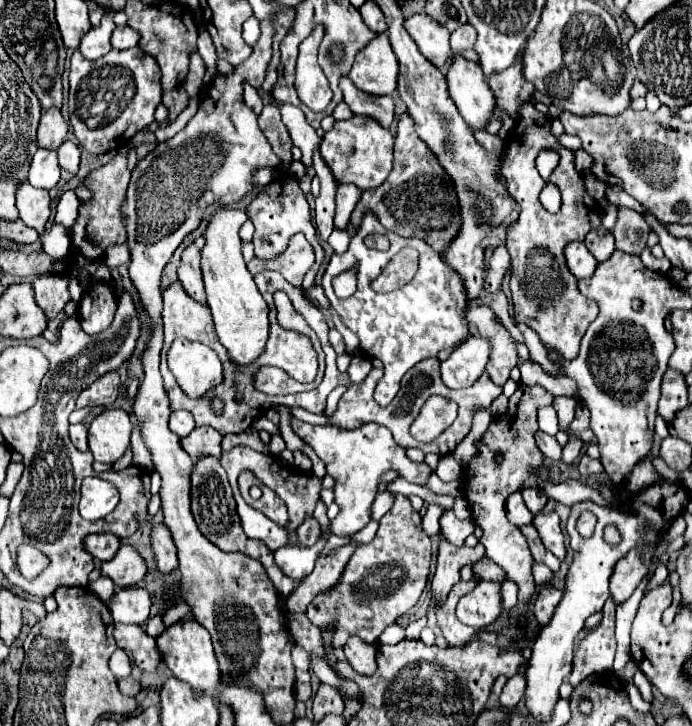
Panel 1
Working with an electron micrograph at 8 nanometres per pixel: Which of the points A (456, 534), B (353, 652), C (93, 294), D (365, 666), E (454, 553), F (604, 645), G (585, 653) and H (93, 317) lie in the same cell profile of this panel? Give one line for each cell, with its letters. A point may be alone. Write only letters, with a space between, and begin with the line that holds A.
A
B D
C H
E
F G

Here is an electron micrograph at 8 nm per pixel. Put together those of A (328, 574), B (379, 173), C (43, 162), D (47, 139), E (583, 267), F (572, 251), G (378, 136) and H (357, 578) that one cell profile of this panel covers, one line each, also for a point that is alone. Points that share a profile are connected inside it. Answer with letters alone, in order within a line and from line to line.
A
B G
C
D
E F
H

